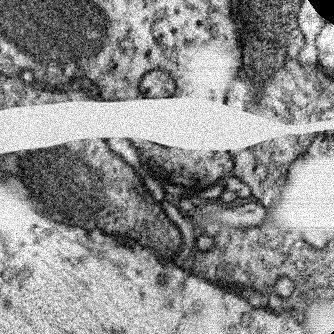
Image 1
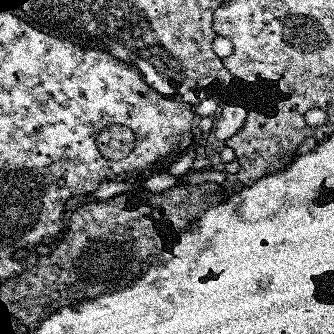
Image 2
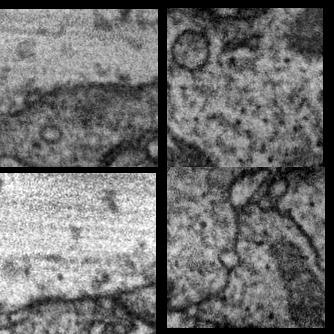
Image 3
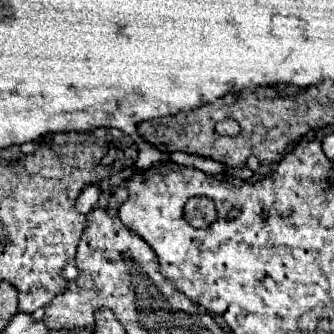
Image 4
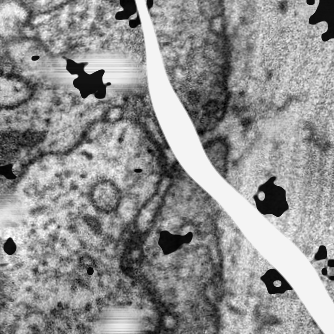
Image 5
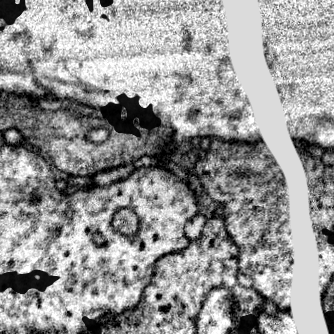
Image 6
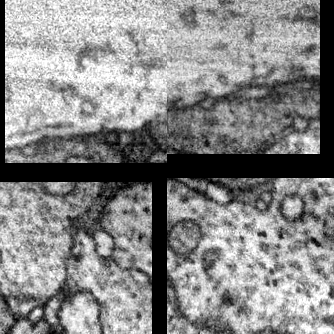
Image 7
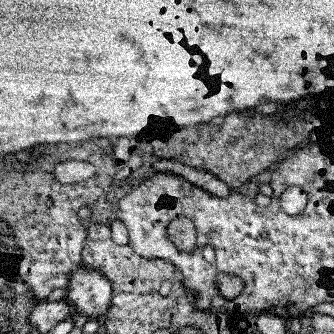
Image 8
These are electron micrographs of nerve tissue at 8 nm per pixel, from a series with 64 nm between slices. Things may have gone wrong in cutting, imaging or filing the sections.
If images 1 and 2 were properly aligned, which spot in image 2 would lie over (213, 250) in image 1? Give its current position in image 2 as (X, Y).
(247, 161)

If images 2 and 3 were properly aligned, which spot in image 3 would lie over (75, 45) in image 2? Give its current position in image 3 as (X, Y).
(196, 154)

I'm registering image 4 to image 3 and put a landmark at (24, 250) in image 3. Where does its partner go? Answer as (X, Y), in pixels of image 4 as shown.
(36, 77)

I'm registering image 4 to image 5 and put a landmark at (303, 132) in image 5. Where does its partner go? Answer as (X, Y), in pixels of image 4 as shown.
(119, 45)

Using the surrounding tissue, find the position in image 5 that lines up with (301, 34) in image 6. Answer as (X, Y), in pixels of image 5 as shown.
(329, 55)

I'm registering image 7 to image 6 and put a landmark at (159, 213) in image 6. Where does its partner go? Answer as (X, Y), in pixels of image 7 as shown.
(138, 225)

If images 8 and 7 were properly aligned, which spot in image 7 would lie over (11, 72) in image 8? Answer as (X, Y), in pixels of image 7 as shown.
(15, 68)

